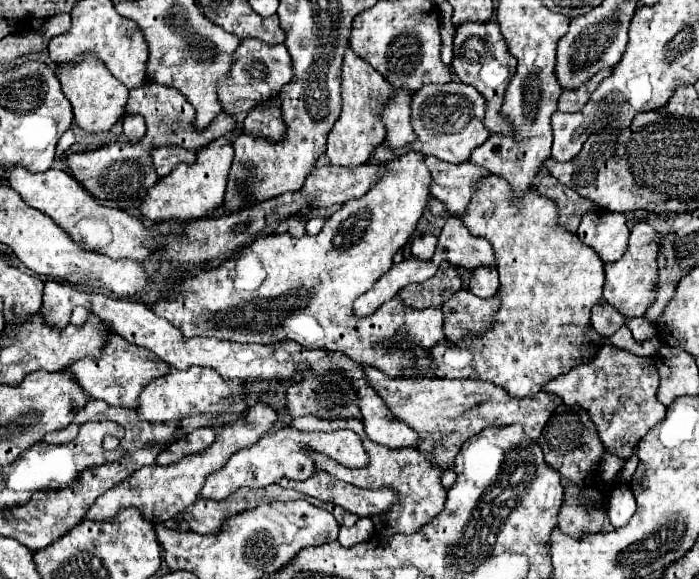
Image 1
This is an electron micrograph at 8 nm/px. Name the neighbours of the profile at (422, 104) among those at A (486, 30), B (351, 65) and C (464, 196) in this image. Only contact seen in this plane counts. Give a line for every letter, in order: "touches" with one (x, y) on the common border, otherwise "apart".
A: touches (484, 102)
B: touches (372, 151)
C: touches (444, 160)

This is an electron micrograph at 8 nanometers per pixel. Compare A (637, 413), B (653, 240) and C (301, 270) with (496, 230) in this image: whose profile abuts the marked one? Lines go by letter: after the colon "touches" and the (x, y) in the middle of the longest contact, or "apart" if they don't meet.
A: touches (572, 368)
B: touches (604, 281)
C: touches (413, 360)

